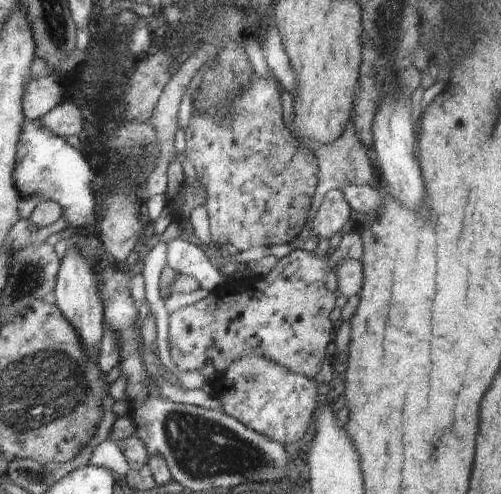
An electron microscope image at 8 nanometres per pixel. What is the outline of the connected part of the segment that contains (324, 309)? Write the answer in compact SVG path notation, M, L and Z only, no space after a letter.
M285 250L267 275L251 279L251 283L237 285L237 289L229 282L223 283L203 299L171 312L167 337L173 365L177 371L193 371L203 369L211 361L217 372L224 372L233 361L239 361L247 352L255 350L261 353L261 357L267 357L297 375L314 378L321 371L325 349L331 342L333 322L330 315L339 296L325 287L325 277L330 270L327 257L320 258L305 250Z

